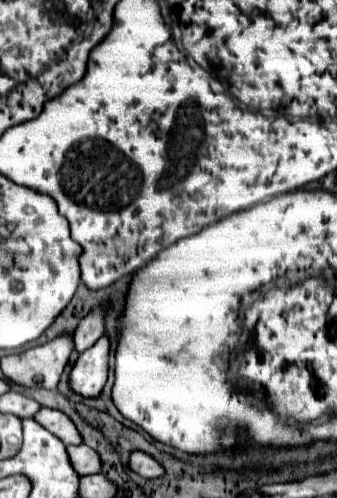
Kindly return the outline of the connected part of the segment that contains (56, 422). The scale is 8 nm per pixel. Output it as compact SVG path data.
M41 408L35 414L35 420L39 424L43 424L51 434L61 438L65 444L83 444L83 436L79 434L79 430L71 422L71 418L65 416L63 412L51 410L51 408Z

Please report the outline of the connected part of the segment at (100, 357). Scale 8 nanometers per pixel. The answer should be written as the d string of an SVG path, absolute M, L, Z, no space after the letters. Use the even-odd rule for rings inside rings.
M101 336L89 350L79 354L69 374L69 384L77 394L85 398L99 396L109 374L109 352L111 342L107 336Z

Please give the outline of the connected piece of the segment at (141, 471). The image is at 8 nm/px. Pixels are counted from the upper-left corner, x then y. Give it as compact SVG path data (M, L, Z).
M133 452L129 458L129 466L133 472L137 472L139 476L145 476L145 478L159 478L165 474L165 468L153 456L149 456L145 452Z

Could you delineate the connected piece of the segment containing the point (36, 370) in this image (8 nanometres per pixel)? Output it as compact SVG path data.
M73 334L57 336L41 346L33 346L19 354L7 354L1 358L3 374L25 388L55 390L59 378L73 352Z

